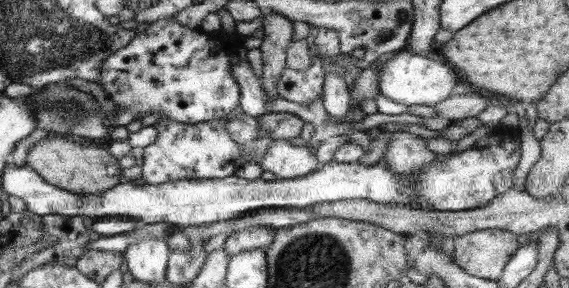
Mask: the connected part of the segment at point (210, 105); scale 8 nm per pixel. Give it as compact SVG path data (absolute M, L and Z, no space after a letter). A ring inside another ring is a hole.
M174 19L151 22L145 31L137 33L130 43L109 55L103 62L98 84L115 103L117 111L109 114L113 119L113 127L127 126L134 119L145 118L151 113L161 113L161 117L167 117L171 121L189 124L225 119L229 112L240 105L239 84L229 66L230 58L243 47L243 40L238 35L240 34L235 32L228 36L223 36L222 33L214 36L201 27L189 28Z

